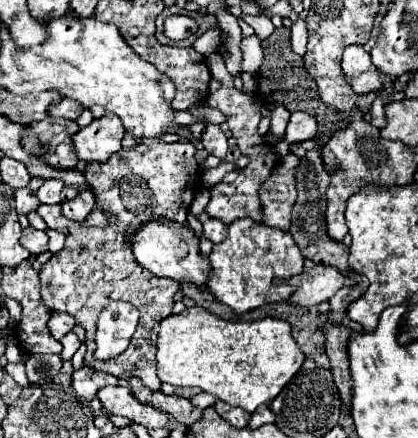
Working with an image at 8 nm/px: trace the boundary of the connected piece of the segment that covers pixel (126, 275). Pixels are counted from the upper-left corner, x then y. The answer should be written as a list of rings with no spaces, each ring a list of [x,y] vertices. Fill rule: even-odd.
[[[157,139],[155,143],[137,143],[129,149],[121,149],[117,155],[111,155],[109,161],[105,163],[89,163],[85,169],[87,175],[87,183],[95,189],[97,193],[97,205],[95,211],[89,213],[89,217],[83,223],[73,223],[69,219],[65,219],[61,204],[40,204],[37,213],[45,219],[49,229],[61,231],[65,235],[65,247],[55,253],[49,263],[45,263],[39,271],[39,279],[41,279],[41,297],[45,307],[49,307],[49,311],[65,311],[69,315],[73,315],[77,319],[77,325],[85,327],[87,331],[87,353],[85,353],[85,361],[103,373],[111,373],[117,379],[129,379],[129,377],[139,377],[149,389],[157,391],[161,387],[161,381],[155,375],[155,343],[157,343],[157,331],[159,331],[159,323],[161,319],[171,315],[173,309],[173,295],[179,291],[179,283],[173,279],[161,279],[157,275],[153,275],[151,271],[143,269],[135,259],[133,253],[129,249],[129,245],[123,239],[123,233],[127,227],[139,227],[141,223],[145,223],[147,219],[155,219],[155,217],[163,217],[163,219],[173,219],[177,223],[187,223],[187,213],[189,213],[189,205],[195,197],[195,189],[197,189],[197,181],[199,181],[199,165],[195,161],[195,145],[193,143],[165,143],[161,139]],[[111,301],[129,301],[137,307],[137,311],[141,313],[139,317],[139,325],[137,331],[129,343],[129,347],[117,355],[117,359],[107,359],[105,363],[101,363],[99,359],[93,359],[93,335],[97,331],[97,315],[101,315],[101,311],[111,303]]]

